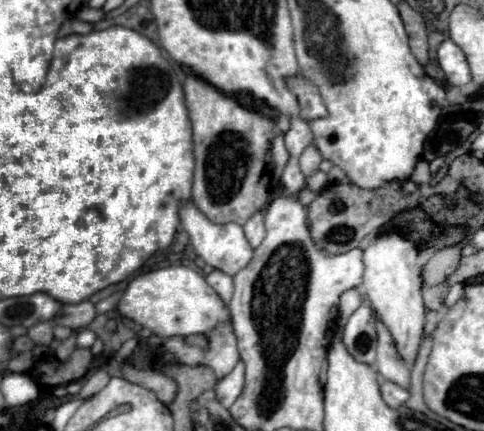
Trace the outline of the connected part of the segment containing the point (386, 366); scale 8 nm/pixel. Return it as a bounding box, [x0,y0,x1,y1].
[375,320,411,388]

